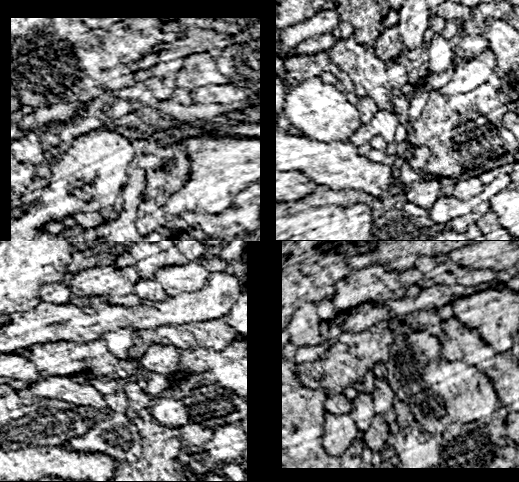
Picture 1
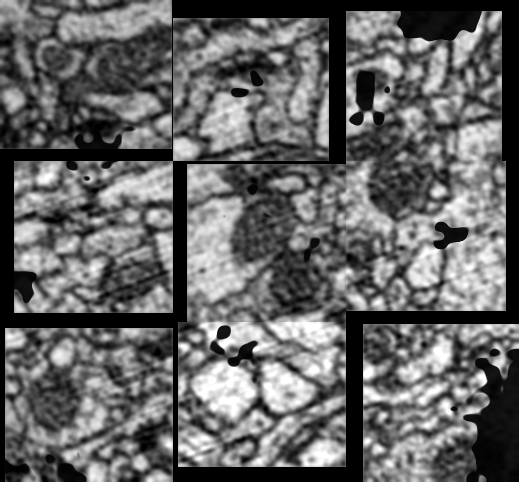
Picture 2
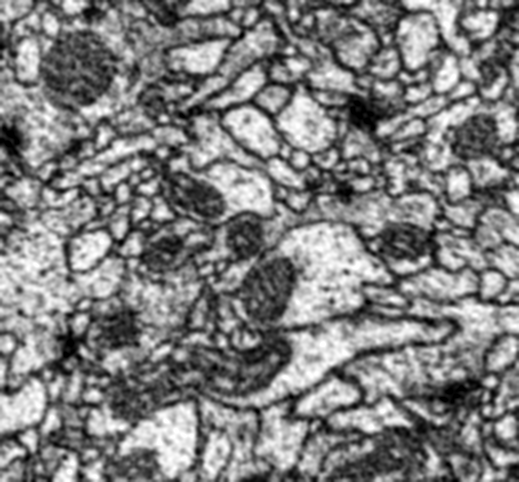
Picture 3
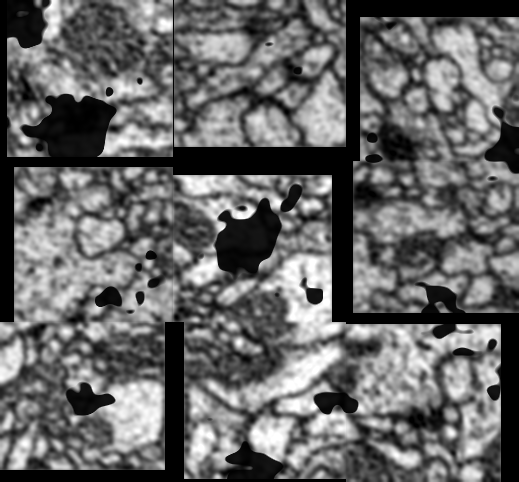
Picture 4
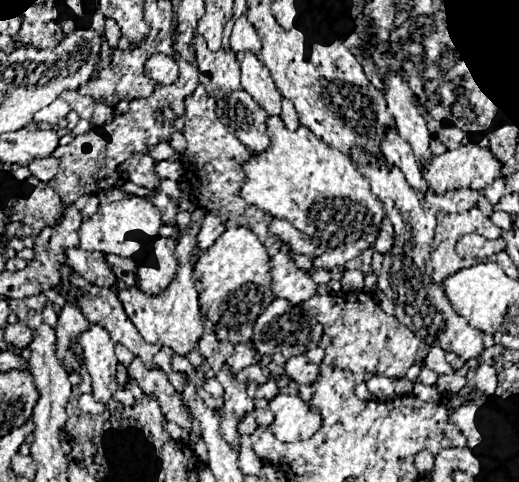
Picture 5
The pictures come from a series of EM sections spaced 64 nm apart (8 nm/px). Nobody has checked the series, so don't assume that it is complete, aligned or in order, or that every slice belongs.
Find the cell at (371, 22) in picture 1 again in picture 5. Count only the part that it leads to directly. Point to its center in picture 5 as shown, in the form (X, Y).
(38, 204)

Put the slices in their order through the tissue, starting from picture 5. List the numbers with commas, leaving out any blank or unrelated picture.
5, 4, 3, 2, 1

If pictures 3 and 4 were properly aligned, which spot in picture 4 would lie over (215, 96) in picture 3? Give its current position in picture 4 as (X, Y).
(239, 90)

